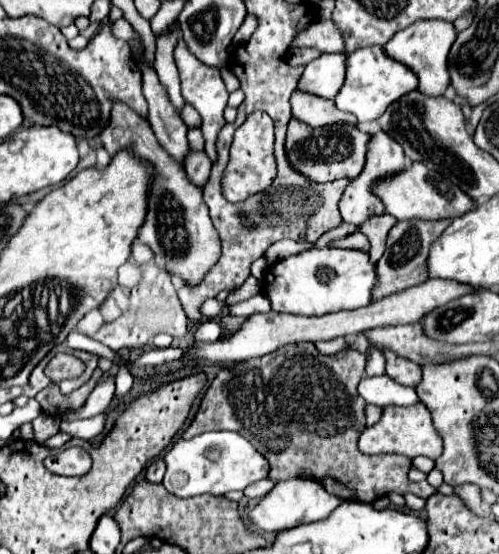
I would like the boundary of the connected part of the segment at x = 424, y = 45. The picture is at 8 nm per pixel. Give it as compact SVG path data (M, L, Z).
M418 20L414 24L410 24L408 28L400 30L398 34L394 34L394 38L384 46L386 54L390 58L396 58L398 62L406 64L408 68L412 68L416 72L416 76L420 78L420 86L418 90L426 96L442 96L444 90L450 84L450 76L448 76L448 52L450 46L456 40L456 30L452 22L438 22L438 20Z

